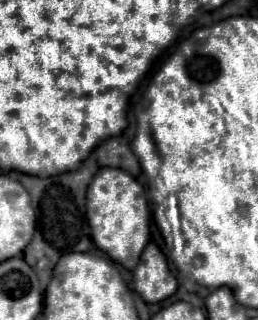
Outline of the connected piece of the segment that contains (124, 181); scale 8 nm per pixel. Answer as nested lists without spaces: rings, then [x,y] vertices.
[[[101,169],[87,189],[87,219],[95,245],[125,269],[135,269],[149,241],[149,203],[143,187],[123,169]]]

